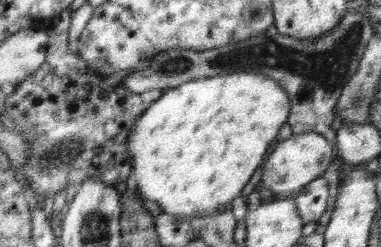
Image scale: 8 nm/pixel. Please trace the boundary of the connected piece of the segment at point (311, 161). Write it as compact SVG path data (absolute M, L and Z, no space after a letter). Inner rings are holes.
M316 132L292 135L282 141L278 141L275 149L264 162L262 169L263 187L275 193L276 196L293 196L303 186L309 185L314 179L322 177L327 168L330 167L335 151L333 144Z

